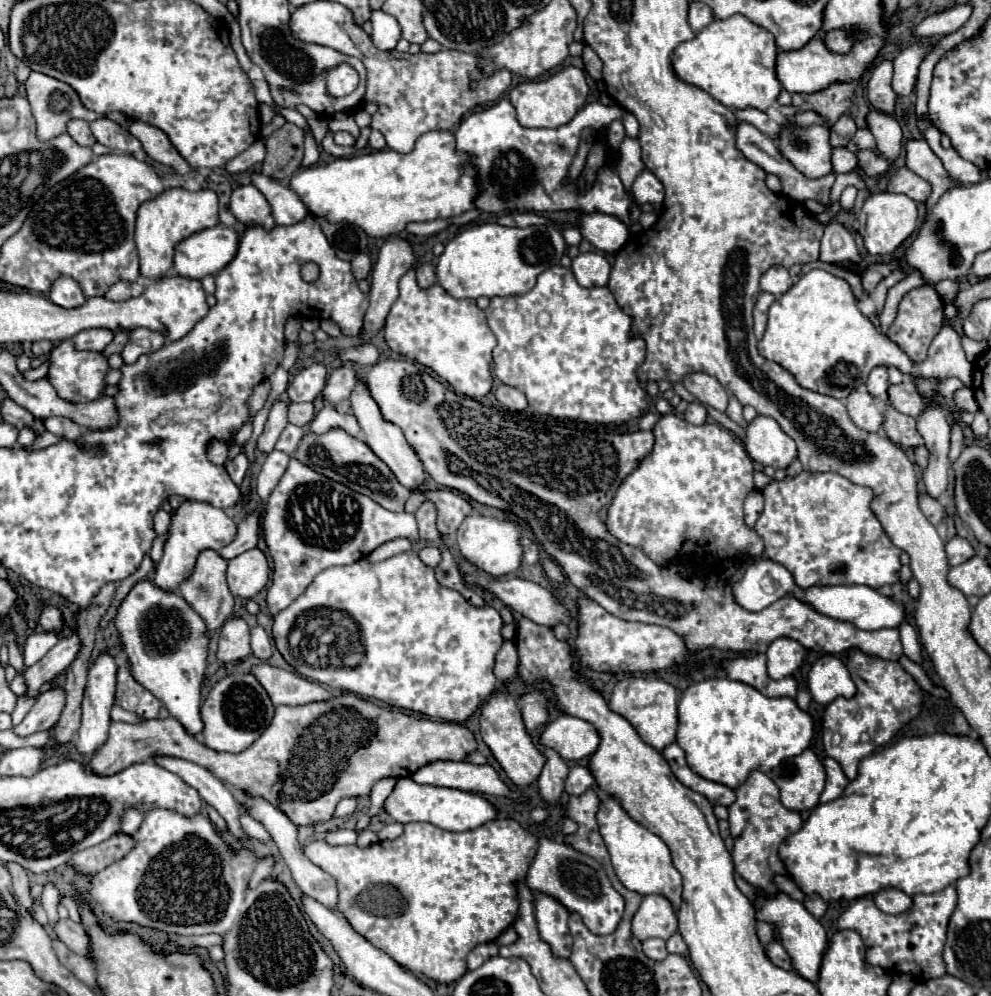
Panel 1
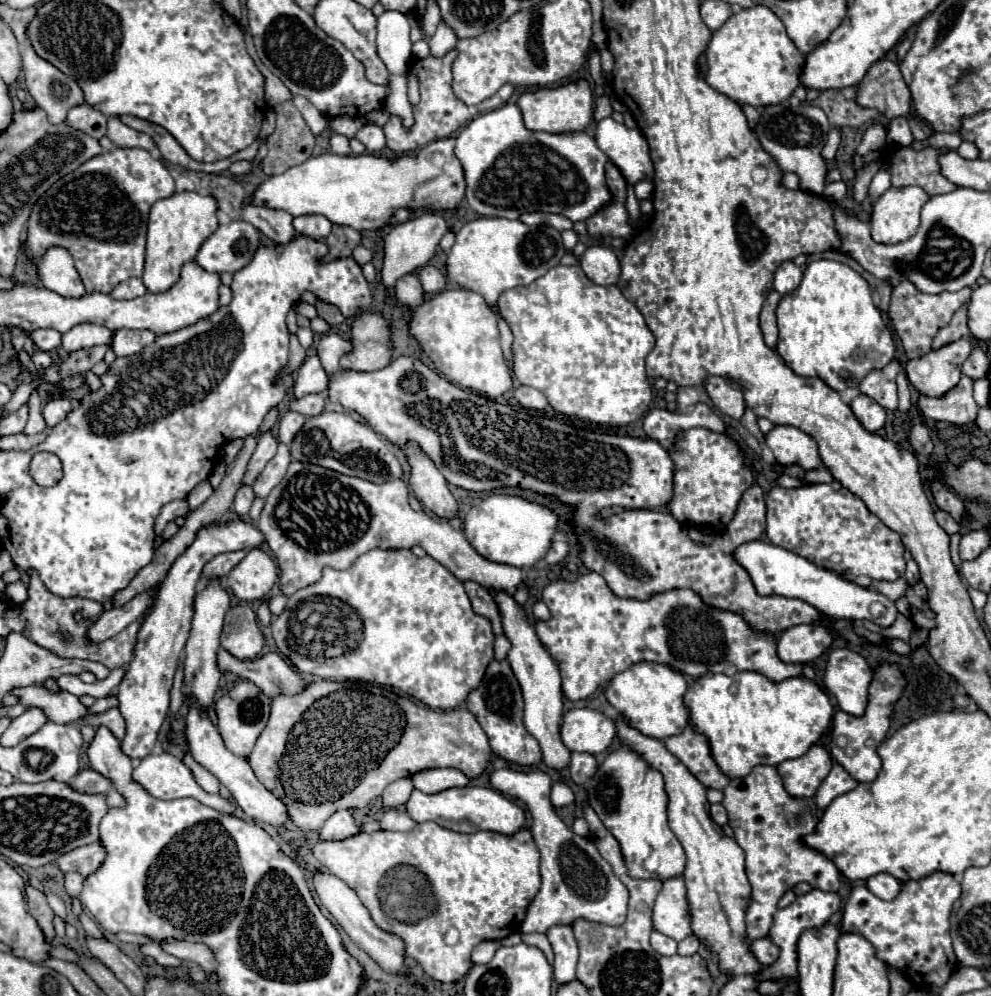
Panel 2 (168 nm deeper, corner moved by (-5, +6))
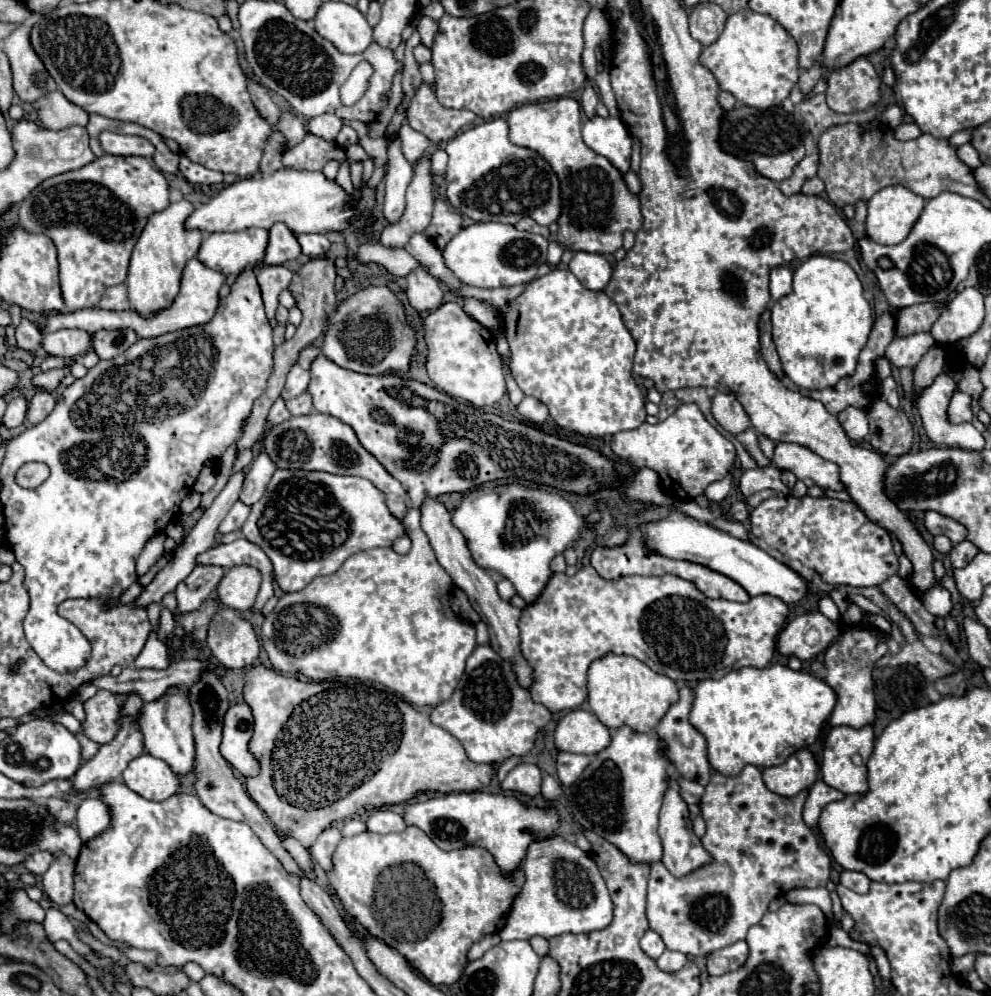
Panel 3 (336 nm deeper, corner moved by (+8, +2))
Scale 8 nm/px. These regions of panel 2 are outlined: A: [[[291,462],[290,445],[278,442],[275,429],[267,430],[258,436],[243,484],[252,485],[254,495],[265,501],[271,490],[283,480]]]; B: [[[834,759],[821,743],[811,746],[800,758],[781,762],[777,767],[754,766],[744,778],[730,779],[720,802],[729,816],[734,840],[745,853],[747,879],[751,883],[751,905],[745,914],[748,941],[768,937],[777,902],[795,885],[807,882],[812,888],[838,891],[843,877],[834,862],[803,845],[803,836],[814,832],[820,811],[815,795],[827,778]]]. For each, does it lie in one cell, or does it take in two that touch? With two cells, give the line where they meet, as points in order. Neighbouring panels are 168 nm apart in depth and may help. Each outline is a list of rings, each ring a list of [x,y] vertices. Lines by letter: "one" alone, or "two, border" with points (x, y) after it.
A: two, border (280, 443), (275, 453), (256, 477), (253, 485)
B: two, border (776, 767), (783, 787), (789, 794), (795, 797), (813, 798)

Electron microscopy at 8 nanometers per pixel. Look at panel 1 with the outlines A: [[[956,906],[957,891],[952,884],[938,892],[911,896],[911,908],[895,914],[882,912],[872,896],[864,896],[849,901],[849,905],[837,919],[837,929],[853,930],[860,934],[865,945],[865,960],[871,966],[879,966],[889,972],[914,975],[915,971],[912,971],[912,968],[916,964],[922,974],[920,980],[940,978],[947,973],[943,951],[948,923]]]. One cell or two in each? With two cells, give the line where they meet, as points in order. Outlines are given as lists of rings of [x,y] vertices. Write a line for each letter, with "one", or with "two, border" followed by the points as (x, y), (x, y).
A: one

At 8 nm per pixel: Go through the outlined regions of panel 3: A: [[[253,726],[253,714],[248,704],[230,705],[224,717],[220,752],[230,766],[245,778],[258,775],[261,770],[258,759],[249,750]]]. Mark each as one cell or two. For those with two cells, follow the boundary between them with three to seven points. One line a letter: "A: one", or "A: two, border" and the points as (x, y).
A: one

